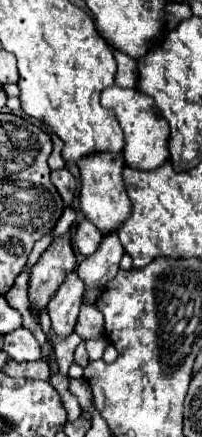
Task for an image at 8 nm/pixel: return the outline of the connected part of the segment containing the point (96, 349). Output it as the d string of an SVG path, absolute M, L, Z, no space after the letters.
M100 338L100 340L86 340L84 344L86 344L86 350L90 354L90 360L98 360L98 358L102 358L108 342L106 342L106 338Z

